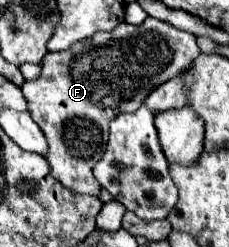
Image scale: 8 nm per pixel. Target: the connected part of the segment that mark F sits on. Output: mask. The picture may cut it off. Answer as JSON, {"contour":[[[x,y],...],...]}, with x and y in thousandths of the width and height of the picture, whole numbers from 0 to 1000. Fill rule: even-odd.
{"contour":[[[642,69],[616,101],[520,93],[493,126],[424,134],[397,158],[345,166],[328,190],[293,206],[205,215],[188,239],[179,304],[153,328],[109,328],[92,368],[127,417],[127,457],[144,490],[179,514],[214,579],[214,611],[197,644],[214,652],[223,709],[328,781],[432,789],[441,757],[432,757],[432,733],[406,717],[406,668],[441,644],[459,611],[467,555],[476,555],[476,490],[511,474],[528,449],[537,457],[598,449],[607,425],[642,401],[642,385],[677,352],[755,320],[799,279],[825,279],[869,223],[878,223],[878,198],[852,174],[852,142],[764,117],[755,101],[668,69]]]}

